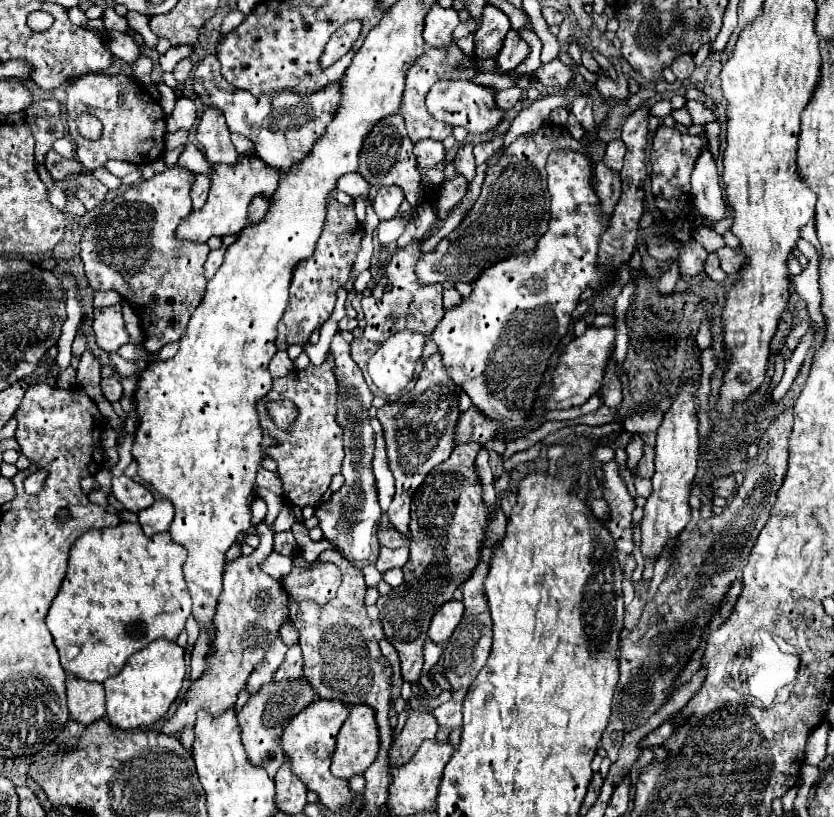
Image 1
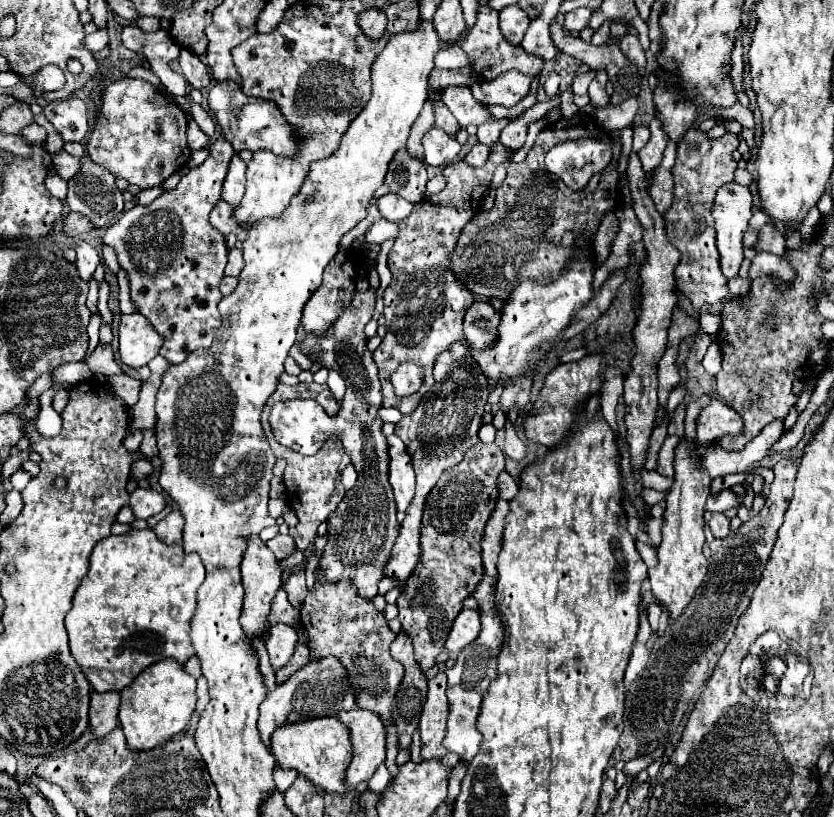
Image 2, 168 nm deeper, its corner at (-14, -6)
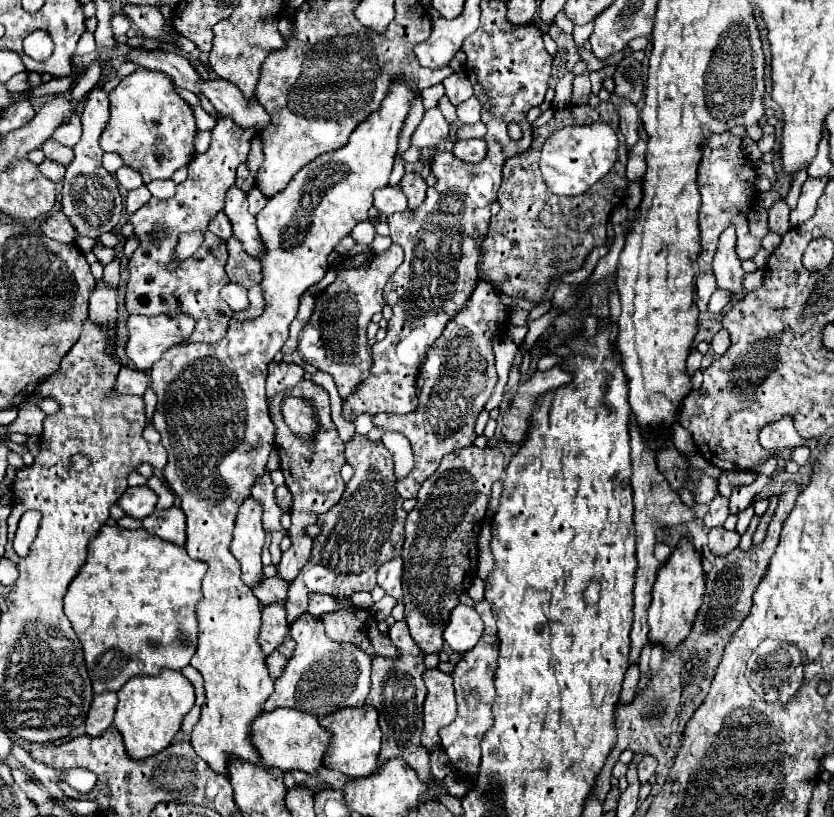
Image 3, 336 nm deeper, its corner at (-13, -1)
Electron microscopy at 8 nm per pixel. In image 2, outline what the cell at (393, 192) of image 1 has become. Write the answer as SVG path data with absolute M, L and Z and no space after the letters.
M392 192L386 196L380 196L376 206L378 206L380 214L390 222L400 222L406 216L410 216L410 212L412 212L412 204L408 200L402 200L398 194L392 194Z

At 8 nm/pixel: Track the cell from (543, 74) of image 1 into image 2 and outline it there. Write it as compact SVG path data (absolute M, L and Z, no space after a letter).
M506 72L506 76L498 76L498 80L474 82L470 90L482 104L502 104L510 108L530 92L530 82L530 76L522 76L520 72Z

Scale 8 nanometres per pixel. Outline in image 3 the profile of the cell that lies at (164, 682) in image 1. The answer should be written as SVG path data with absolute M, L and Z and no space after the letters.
M161 671L161 675L155 677L141 675L137 679L129 679L117 695L115 727L123 735L125 751L131 759L145 759L165 749L181 729L183 717L195 705L195 689L179 671Z

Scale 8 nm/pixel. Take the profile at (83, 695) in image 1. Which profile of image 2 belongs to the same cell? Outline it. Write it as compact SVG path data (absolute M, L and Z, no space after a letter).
M92 692L90 698L90 730L96 738L106 736L118 726L118 706L120 696L114 692L96 694Z

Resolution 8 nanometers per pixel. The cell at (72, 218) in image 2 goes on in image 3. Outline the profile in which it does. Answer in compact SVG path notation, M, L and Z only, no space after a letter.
M61 211L51 215L49 219L45 219L41 229L49 239L55 239L55 241L61 241L61 243L73 243L75 241L75 229L71 227L69 217Z

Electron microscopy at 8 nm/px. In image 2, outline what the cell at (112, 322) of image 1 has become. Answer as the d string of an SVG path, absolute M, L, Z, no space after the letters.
M122 314L118 336L120 360L130 368L146 366L164 344L164 338L142 314Z

